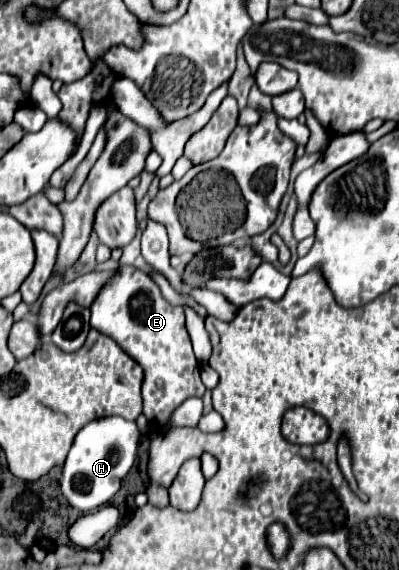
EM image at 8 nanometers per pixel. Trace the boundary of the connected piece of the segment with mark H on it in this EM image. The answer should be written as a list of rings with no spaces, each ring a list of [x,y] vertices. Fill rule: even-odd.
[[[108,416],[88,422],[74,438],[74,444],[68,452],[66,464],[62,468],[60,488],[64,498],[78,512],[94,512],[108,504],[114,494],[120,490],[122,480],[130,472],[136,454],[138,454],[140,432],[136,422],[124,420],[120,416]]]

